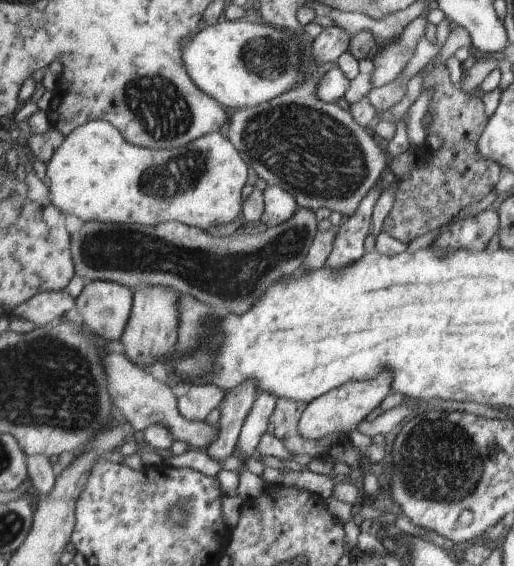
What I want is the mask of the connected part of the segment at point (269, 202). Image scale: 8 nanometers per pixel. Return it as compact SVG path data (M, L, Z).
M267 186L263 191L264 212L260 221L273 227L287 221L295 213L295 201L281 186Z

